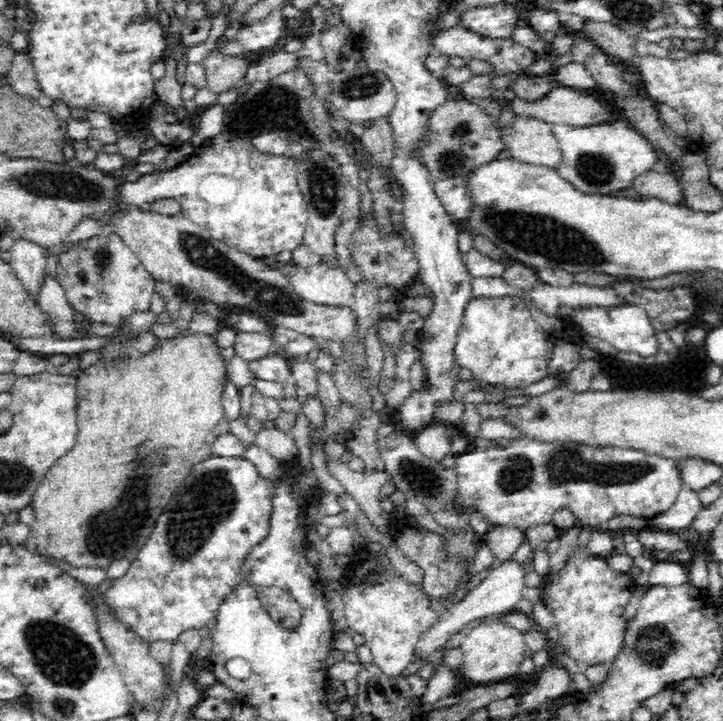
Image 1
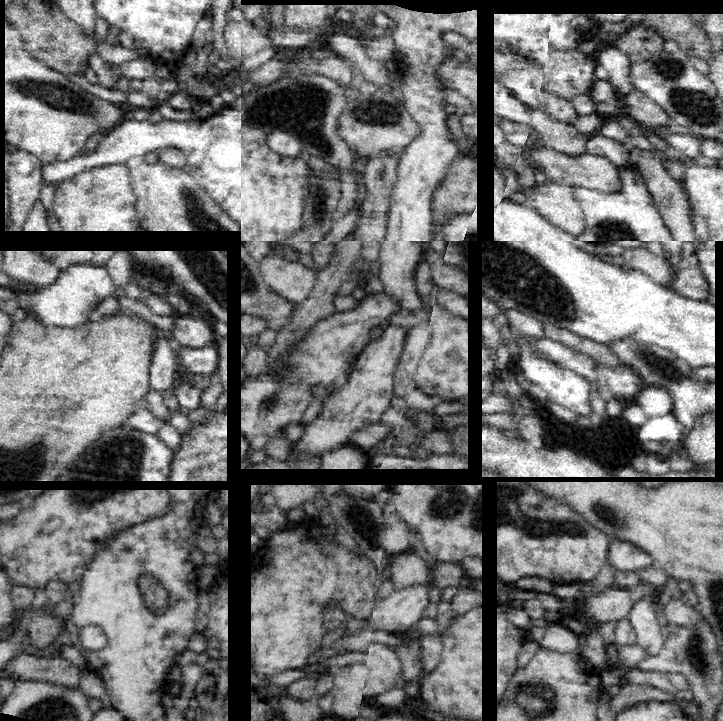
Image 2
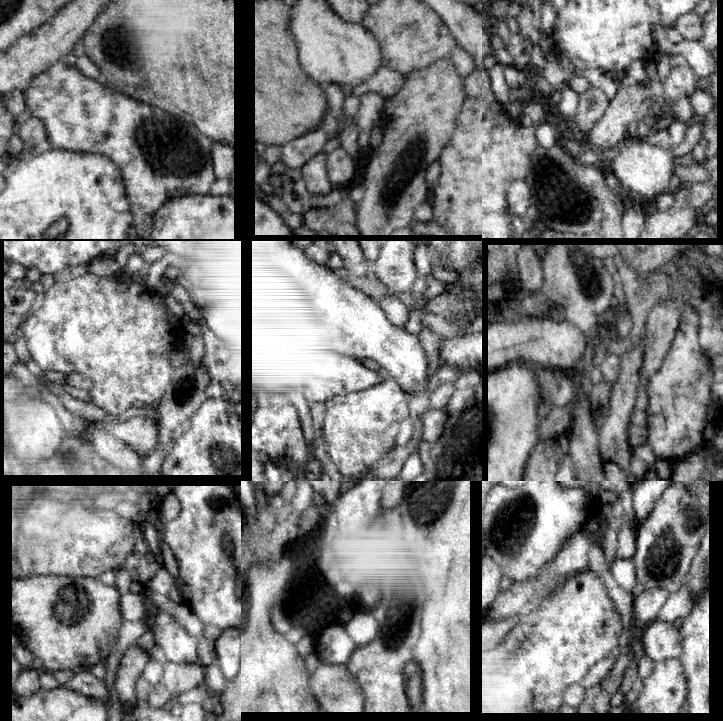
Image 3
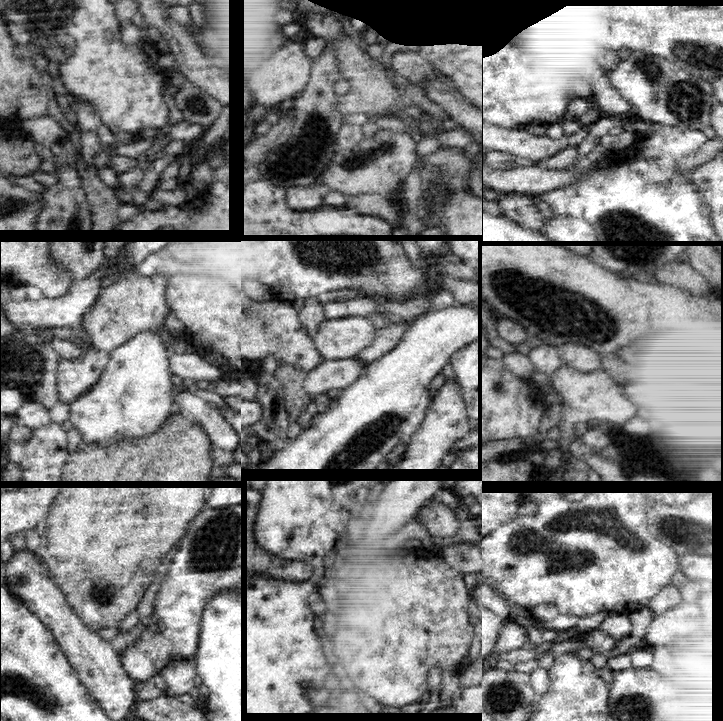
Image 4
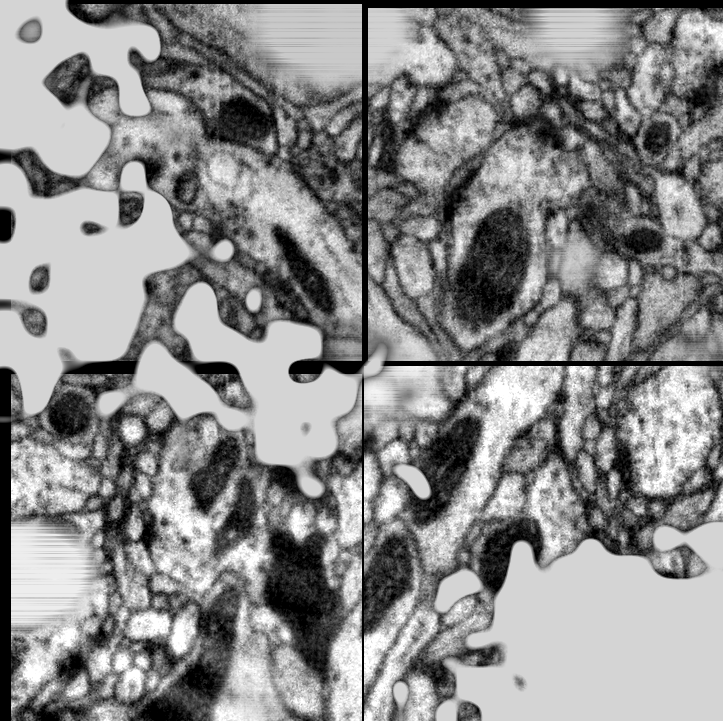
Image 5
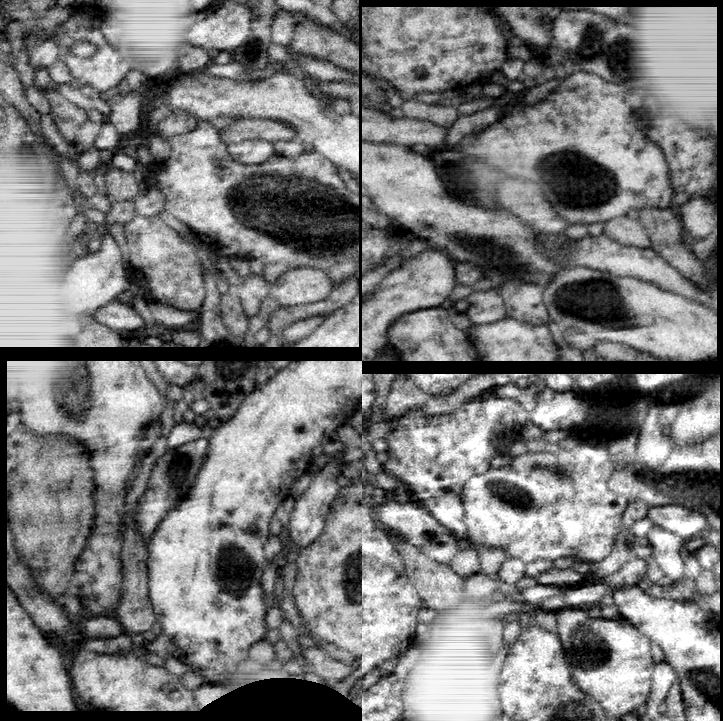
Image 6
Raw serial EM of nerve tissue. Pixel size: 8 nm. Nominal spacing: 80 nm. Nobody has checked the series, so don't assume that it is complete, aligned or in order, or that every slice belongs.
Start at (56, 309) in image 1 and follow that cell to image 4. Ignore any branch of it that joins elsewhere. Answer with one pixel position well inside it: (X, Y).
(76, 376)

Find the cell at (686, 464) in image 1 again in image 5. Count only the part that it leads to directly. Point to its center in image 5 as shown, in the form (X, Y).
(183, 630)

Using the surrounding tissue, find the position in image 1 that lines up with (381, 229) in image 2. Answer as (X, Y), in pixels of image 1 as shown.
(392, 201)

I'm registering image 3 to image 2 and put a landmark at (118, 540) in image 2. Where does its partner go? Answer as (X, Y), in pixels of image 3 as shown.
(98, 175)

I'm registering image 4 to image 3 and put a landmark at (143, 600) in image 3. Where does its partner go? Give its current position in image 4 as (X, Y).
(637, 646)

